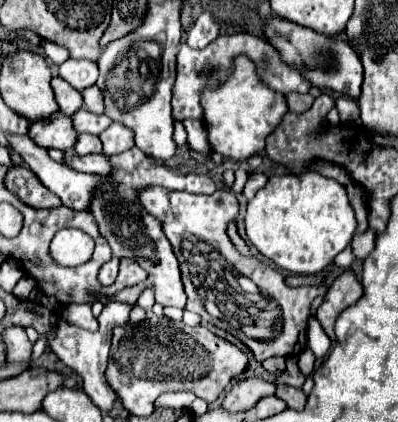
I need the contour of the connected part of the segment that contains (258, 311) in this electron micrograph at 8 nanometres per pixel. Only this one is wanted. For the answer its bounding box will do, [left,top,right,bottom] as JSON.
[138,186,326,362]

